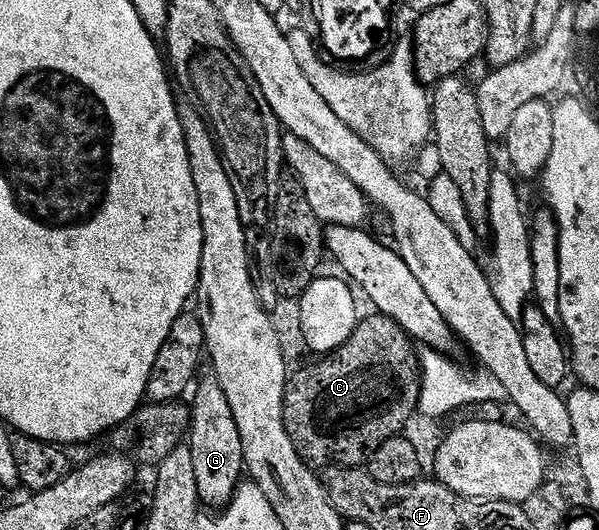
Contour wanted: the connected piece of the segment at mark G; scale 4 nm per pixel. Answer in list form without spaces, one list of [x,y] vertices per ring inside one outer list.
[[[214,374],[205,376],[194,389],[195,401],[190,401],[189,404],[189,447],[193,454],[193,470],[197,477],[200,505],[207,510],[222,510],[230,506],[231,499],[238,493],[244,479],[243,447],[241,434],[237,430],[237,418],[233,418],[233,409],[229,407],[229,398],[225,398],[225,390],[221,390],[221,382]]]

